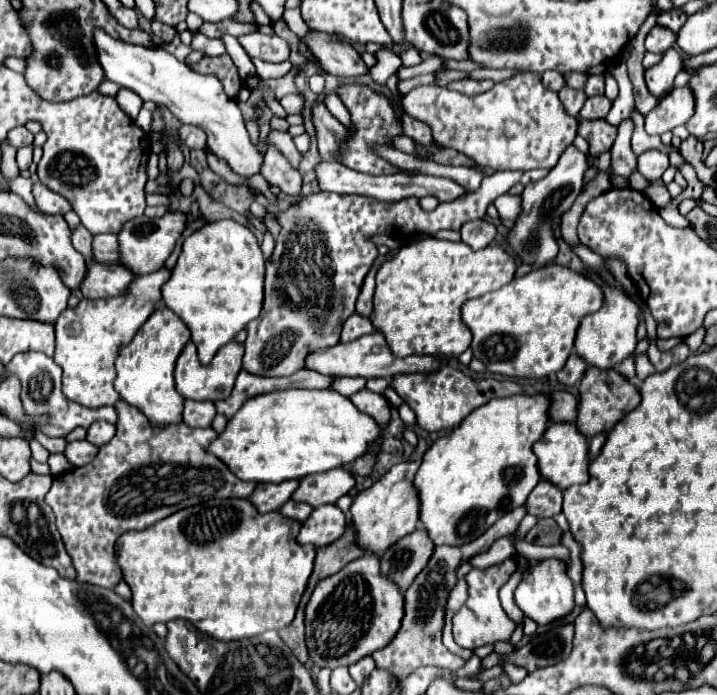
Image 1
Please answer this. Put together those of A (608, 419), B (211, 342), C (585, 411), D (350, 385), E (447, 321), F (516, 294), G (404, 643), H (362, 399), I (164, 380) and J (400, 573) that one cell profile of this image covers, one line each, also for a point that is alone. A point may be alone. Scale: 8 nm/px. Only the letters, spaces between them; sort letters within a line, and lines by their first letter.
A C
B
D
E
F
G
H
I
J

